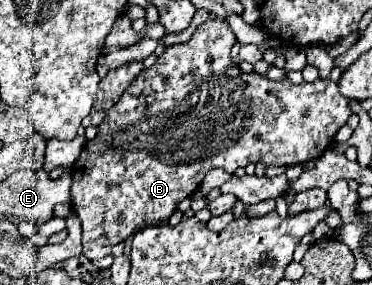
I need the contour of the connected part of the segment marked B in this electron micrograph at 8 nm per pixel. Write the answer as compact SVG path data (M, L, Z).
M215 17L215 19L207 19L203 25L199 25L193 33L193 37L187 43L177 43L177 45L169 45L161 57L157 57L157 63L145 71L141 71L141 75L137 75L137 79L133 79L133 83L127 87L125 95L121 95L121 99L107 111L105 119L101 121L101 125L97 127L97 137L87 141L77 163L73 163L71 167L71 209L73 213L81 219L83 225L83 255L97 267L97 269L107 269L111 265L111 247L125 241L127 237L131 237L135 231L139 231L141 227L151 225L151 221L167 221L173 211L177 209L177 205L185 199L191 197L195 193L195 189L201 185L203 177L215 169L221 167L227 173L235 173L237 167L245 167L249 163L263 163L265 167L275 165L275 167L291 167L291 165L303 165L309 163L313 159L317 159L319 155L323 155L331 141L335 141L335 133L347 123L351 109L349 109L349 99L345 99L339 93L337 83L333 83L331 79L317 79L313 83L301 83L301 85L293 85L289 79L285 81L273 81L261 73L245 73L241 71L233 61L231 61L231 47L237 43L235 33L231 31L231 25L227 23L227 19L223 17Z

